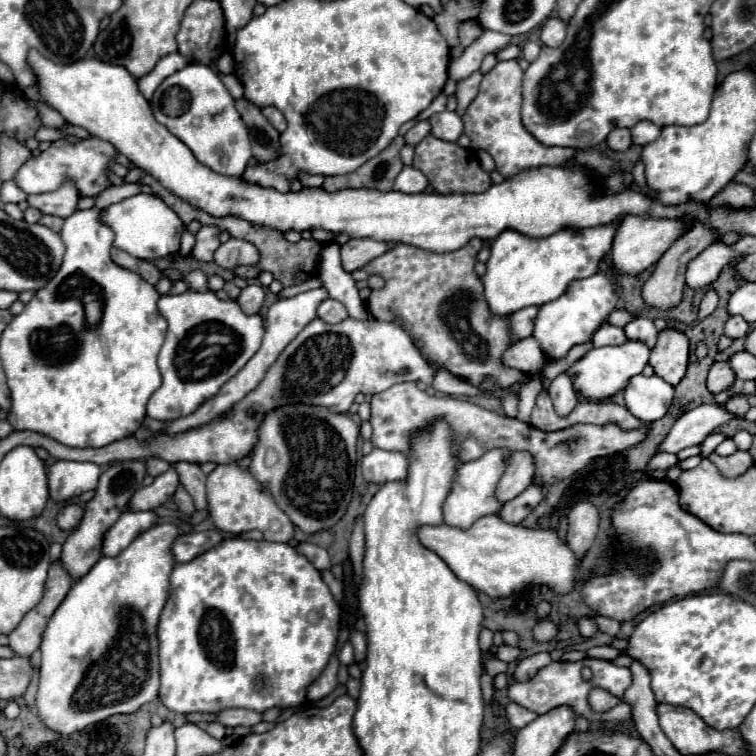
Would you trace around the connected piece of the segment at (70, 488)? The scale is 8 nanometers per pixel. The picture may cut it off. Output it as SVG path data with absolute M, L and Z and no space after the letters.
M55 461L49 467L49 497L53 501L67 501L79 493L97 487L101 467L95 463Z

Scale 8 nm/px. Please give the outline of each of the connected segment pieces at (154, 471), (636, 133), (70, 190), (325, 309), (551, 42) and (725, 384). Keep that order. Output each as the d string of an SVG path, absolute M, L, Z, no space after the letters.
M147 459L145 463L147 463L147 473L152 477L159 476L171 467L171 465L169 465L167 461L163 461L163 459Z
M639 121L633 129L631 129L631 135L633 135L633 145L647 145L651 141L655 141L661 133L661 127L657 127L655 123L651 121Z
M67 181L57 191L41 193L41 195L29 195L27 201L31 207L39 209L41 213L49 213L49 215L57 215L57 217L69 217L77 211L79 193L75 191L73 183Z
M325 299L325 301L319 305L317 317L321 317L321 319L327 321L327 323L339 323L339 321L347 319L347 309L345 309L343 303L339 303L339 301L335 301L335 299Z
M549 17L543 27L541 27L541 41L543 45L549 45L549 47L559 47L565 39L565 27L567 23L561 21L559 17Z
M715 361L709 369L709 375L707 375L707 389L711 393L721 393L725 389L729 389L735 381L735 373L731 371L729 363L727 361Z

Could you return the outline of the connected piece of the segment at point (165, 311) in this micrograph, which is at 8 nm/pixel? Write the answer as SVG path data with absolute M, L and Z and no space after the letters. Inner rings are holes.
M213 291L163 295L157 301L157 309L167 321L167 335L157 361L163 383L147 403L147 417L173 421L193 413L201 403L211 399L223 387L223 383L231 379L231 375L235 375L239 367L243 367L243 363L247 363L247 359L251 359L251 355L259 349L265 329L259 315L245 315L235 301L221 301ZM195 333L219 333L225 337L225 343L193 349L191 343Z

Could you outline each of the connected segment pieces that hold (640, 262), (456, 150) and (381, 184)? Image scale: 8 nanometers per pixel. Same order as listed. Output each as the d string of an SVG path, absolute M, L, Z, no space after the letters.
M625 215L613 239L613 249L611 249L613 263L617 265L621 273L639 275L647 267L655 265L661 259L661 255L683 235L683 227L685 227L683 217L681 219L655 219L651 215Z
M427 135L419 145L415 145L413 167L423 171L427 175L431 187L443 195L447 195L447 193L483 193L491 187L489 173L485 173L481 169L481 165L475 161L475 155L469 149L463 149L457 143L437 139L433 135Z
M395 137L391 145L381 151L377 157L369 159L363 167L359 167L353 173L347 175L337 175L337 177L327 177L323 181L325 191L341 191L341 189L375 189L375 191L391 191L393 189L393 179L399 175L403 169L399 151L405 145L403 137Z

